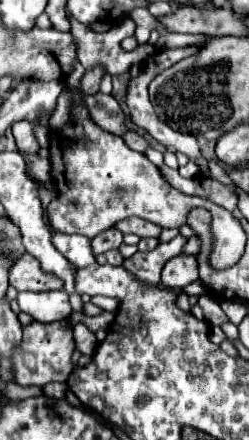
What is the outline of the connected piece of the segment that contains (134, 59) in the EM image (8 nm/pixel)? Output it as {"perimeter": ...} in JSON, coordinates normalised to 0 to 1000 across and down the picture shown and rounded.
{"perimeter":[[[482,43],[442,70],[426,75],[386,75],[369,70],[361,61],[313,52],[313,48],[281,48],[281,80],[305,98],[305,120],[313,120],[313,134],[321,143],[361,157],[378,148],[418,148],[418,157],[442,166],[442,170],[490,170],[498,161],[514,161],[538,143],[570,143],[586,130],[598,130],[618,118],[618,105],[602,100],[566,100],[538,116],[498,116],[482,107],[490,89],[498,84],[530,84],[538,80],[538,66],[546,66],[546,52],[530,43]]]}

